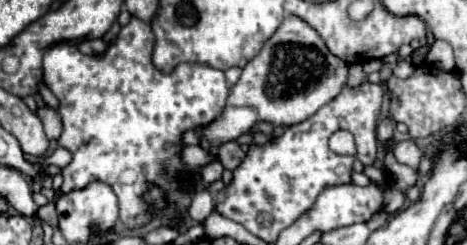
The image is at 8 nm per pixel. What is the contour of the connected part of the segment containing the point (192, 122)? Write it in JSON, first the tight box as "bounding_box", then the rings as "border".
{"bounding_box":[43,17,229,227],"border":[[[131,17],[131,21],[121,29],[115,43],[109,45],[105,55],[93,57],[83,55],[75,45],[57,43],[43,57],[43,77],[45,85],[61,101],[59,115],[63,119],[63,133],[57,143],[73,153],[73,161],[63,169],[61,191],[69,193],[73,189],[83,189],[91,181],[109,183],[119,199],[119,217],[129,227],[141,227],[151,221],[149,205],[143,199],[147,183],[163,187],[169,199],[171,211],[183,211],[191,203],[191,191],[179,183],[179,171],[187,169],[179,159],[181,133],[185,129],[195,129],[217,119],[225,107],[229,87],[223,71],[199,63],[181,63],[171,75],[163,75],[155,69],[151,61],[153,51],[153,31],[151,25]]]}

